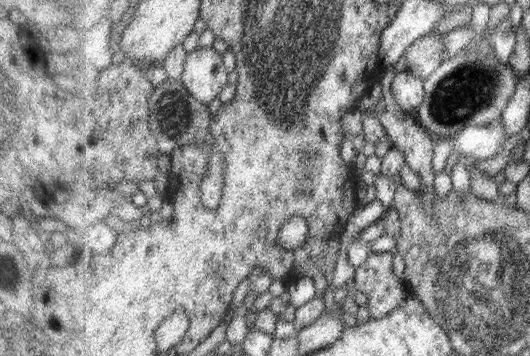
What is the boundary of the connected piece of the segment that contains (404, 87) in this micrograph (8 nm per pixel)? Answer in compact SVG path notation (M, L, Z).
M408 69L396 74L391 89L394 99L406 112L417 111L425 100L425 80Z

